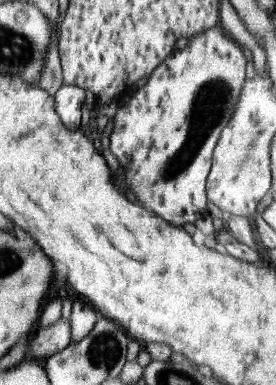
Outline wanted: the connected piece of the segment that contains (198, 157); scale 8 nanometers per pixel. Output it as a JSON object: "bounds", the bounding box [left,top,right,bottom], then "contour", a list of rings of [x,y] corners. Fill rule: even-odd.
{"bounds":[107,24,246,227],"contour":[[[220,24],[206,32],[195,34],[189,38],[189,43],[184,49],[174,51],[172,55],[165,58],[154,69],[143,88],[132,90],[128,93],[126,98],[120,103],[118,111],[110,119],[107,133],[110,140],[108,149],[110,159],[114,164],[125,167],[125,182],[129,190],[134,193],[134,196],[142,202],[142,206],[174,226],[182,227],[185,224],[192,224],[209,214],[208,209],[206,209],[208,208],[206,181],[211,169],[214,147],[218,142],[222,129],[230,122],[231,116],[234,114],[235,104],[238,102],[238,97],[242,93],[242,85],[244,85],[246,80],[246,56],[242,50],[242,46],[229,33],[224,31]]]}

